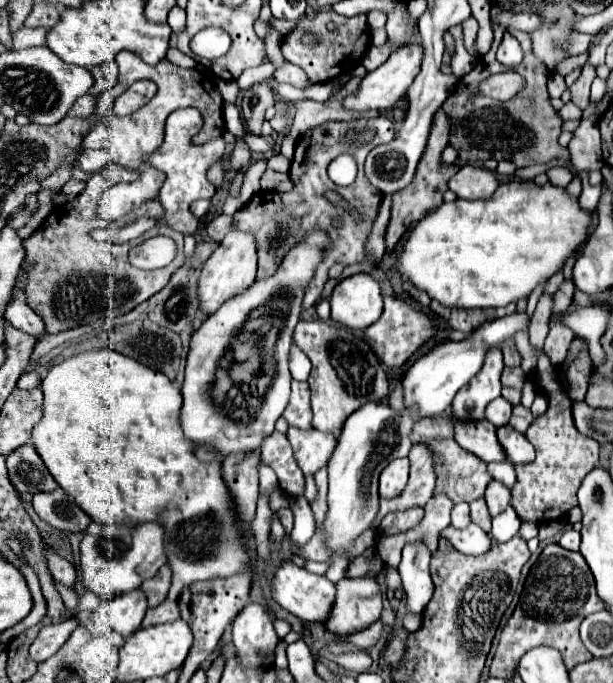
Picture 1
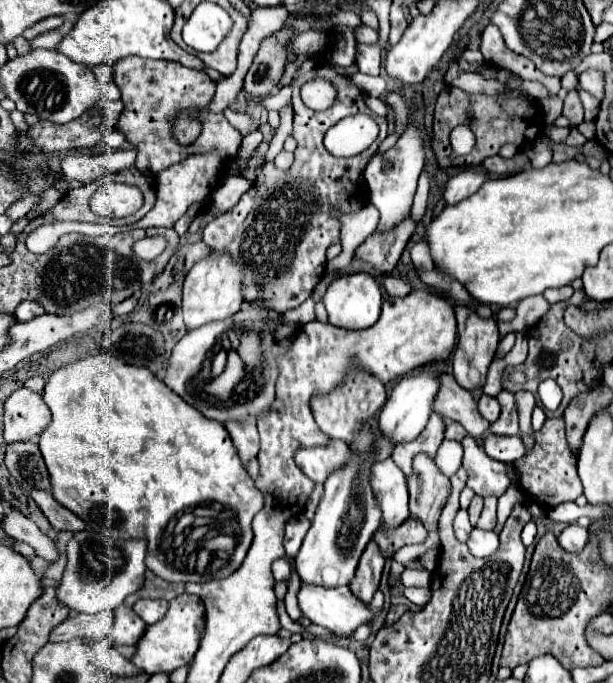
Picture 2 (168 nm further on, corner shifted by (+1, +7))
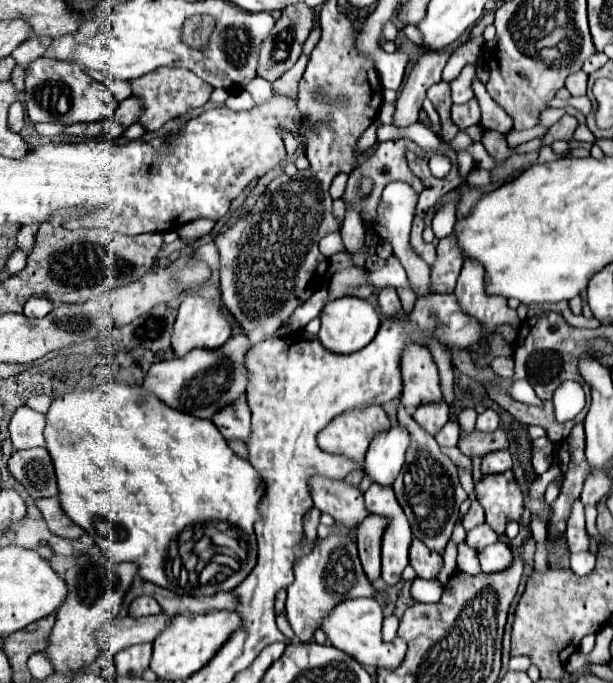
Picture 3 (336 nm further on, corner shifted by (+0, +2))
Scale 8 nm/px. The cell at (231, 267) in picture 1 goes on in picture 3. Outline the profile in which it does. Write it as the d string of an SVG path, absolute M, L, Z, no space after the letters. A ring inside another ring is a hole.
M186 295L172 331L172 351L176 357L188 355L192 349L220 349L232 335L230 315L226 309L216 307L212 301L206 301L200 295Z

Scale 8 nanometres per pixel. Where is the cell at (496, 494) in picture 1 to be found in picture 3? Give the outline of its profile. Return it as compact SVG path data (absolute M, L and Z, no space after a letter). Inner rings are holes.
M484 523L482 527L476 527L466 535L466 545L474 551L482 551L484 547L492 545L496 539L498 539L498 535L494 535L494 531L490 531L490 527L486 527L486 523Z

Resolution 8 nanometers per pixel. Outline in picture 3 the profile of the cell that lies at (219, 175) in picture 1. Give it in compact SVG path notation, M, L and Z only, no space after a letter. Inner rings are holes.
M160 67L150 71L150 75L142 75L130 83L132 83L132 93L138 95L146 105L146 111L142 113L140 119L146 131L158 131L158 127L162 127L164 123L180 115L186 115L188 111L198 109L200 105L206 105L212 93L212 87L206 81L202 81L190 69L182 69L182 67Z

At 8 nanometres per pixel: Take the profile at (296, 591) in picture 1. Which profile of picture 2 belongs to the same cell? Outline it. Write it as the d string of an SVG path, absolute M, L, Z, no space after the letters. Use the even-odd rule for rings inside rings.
M301 582L297 598L303 616L307 616L313 624L329 628L337 636L351 634L359 624L365 624L371 616L369 608L359 602L347 590L347 586L325 588Z

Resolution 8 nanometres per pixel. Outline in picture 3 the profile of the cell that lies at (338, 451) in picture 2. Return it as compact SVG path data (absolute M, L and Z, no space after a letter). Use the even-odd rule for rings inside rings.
M312 479L310 487L314 505L344 527L358 527L370 515L360 489L346 485L342 479Z

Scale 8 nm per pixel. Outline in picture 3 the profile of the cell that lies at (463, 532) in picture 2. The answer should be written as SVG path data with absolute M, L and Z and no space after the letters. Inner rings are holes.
M464 543L458 547L458 567L466 575L478 575L480 573L480 563L476 557L476 551L470 551Z

